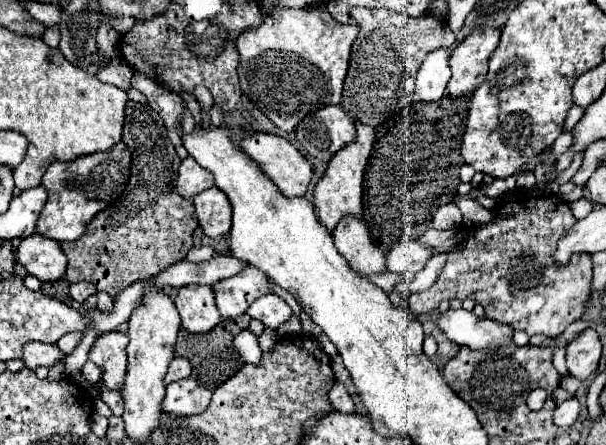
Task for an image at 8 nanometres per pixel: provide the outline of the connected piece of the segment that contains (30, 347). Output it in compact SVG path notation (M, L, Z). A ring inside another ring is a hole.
M27 342L23 346L21 360L25 362L25 368L35 370L37 366L51 366L57 360L65 360L61 350L57 350L57 344L41 344L41 342Z

